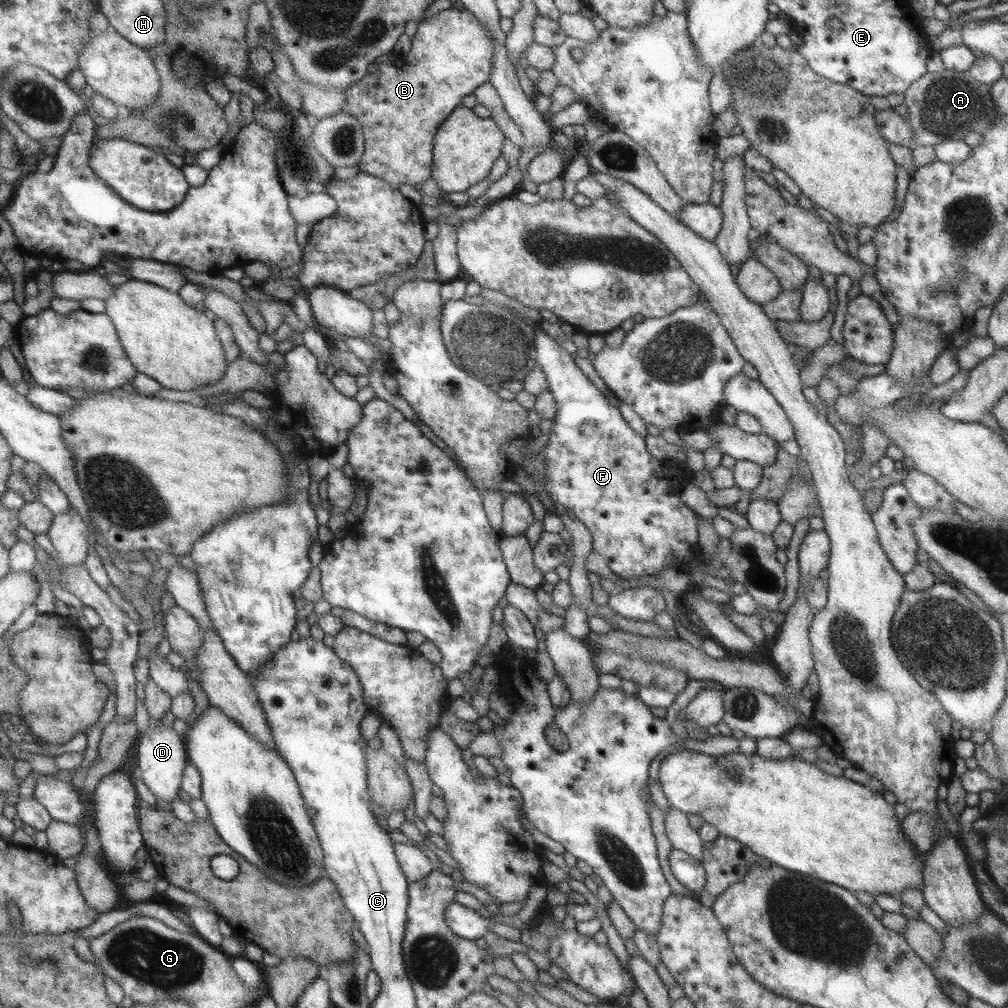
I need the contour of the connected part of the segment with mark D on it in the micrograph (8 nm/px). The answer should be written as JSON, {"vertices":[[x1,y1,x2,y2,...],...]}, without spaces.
{"vertices":[[150,723,147,730,138,734,137,766,141,780,155,798,171,802,177,797,188,758,183,736,176,734,172,728,158,726,158,723]]}

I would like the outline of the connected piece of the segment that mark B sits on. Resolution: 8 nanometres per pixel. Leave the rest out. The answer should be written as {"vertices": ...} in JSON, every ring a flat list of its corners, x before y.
{"vertices":[[441,10,431,18,418,22,417,32,411,37,407,53,392,56,389,62,381,60,377,71,365,73,345,93,341,113,353,116,363,132,364,151,358,160,358,170,375,176,393,188,401,184,421,184,431,178,433,138,443,120,458,107,463,96,473,93,480,84,489,80,492,67,491,34,464,10]]}

